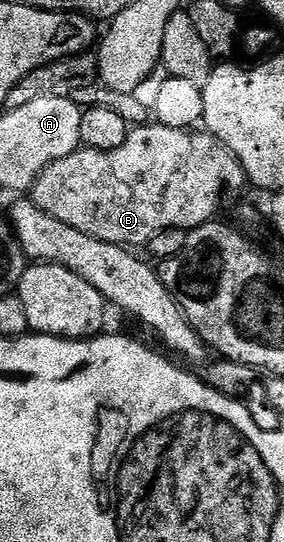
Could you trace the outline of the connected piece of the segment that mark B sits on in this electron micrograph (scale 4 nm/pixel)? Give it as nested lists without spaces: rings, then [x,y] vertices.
[[[161,123],[133,126],[126,141],[118,149],[90,151],[77,149],[70,157],[54,161],[36,178],[30,198],[50,217],[94,237],[98,241],[113,243],[125,249],[140,249],[162,229],[182,229],[190,232],[203,223],[211,223],[220,211],[224,191],[240,191],[246,187],[246,176],[242,165],[213,135],[199,130],[183,131],[163,127]]]

